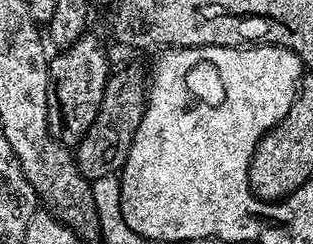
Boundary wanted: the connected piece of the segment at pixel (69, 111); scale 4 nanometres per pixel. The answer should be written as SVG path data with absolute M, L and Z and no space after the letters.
M93 33L83 35L72 46L61 48L57 54L55 59L53 56L49 60L48 129L56 142L74 149L92 125L92 121L96 121L106 80L112 74L112 66L106 60L106 51L102 48L101 41Z

